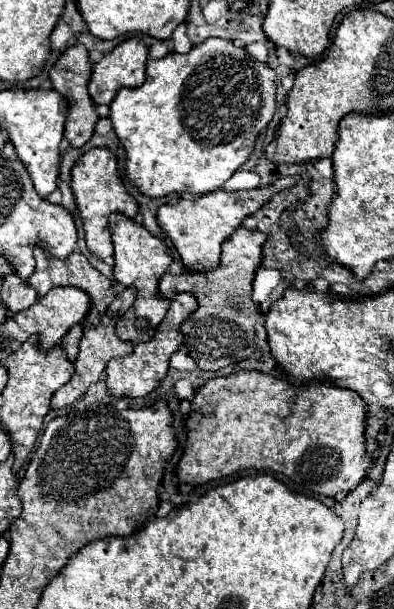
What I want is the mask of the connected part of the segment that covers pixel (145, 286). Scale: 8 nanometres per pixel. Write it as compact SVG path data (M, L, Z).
M112 214L108 220L110 232L112 232L112 242L114 242L114 280L126 288L136 290L136 300L132 304L134 310L128 310L128 316L118 318L116 322L116 334L124 342L150 342L154 336L158 324L162 322L170 300L158 298L158 280L166 272L166 268L172 264L172 252L166 246L164 240L152 236L142 224L126 218L124 214Z

